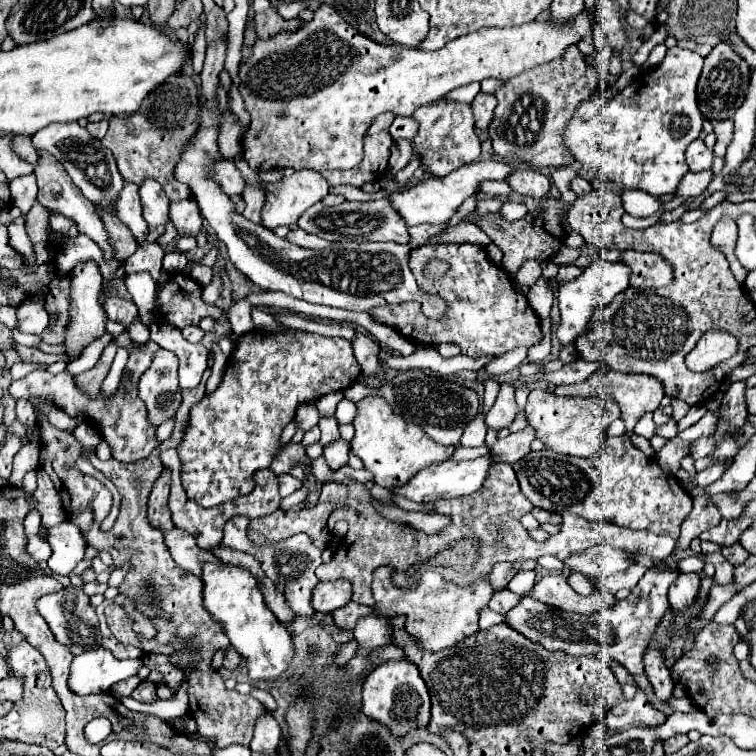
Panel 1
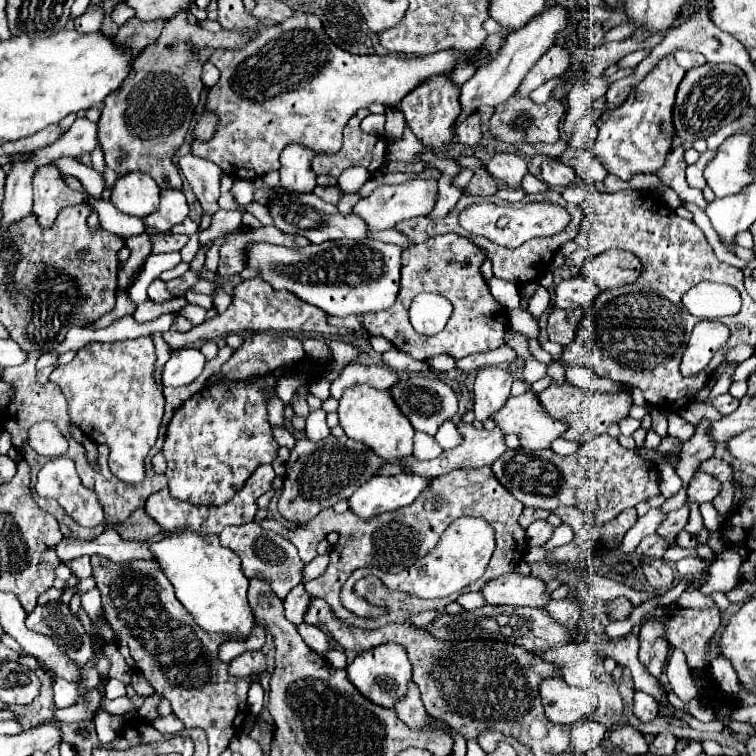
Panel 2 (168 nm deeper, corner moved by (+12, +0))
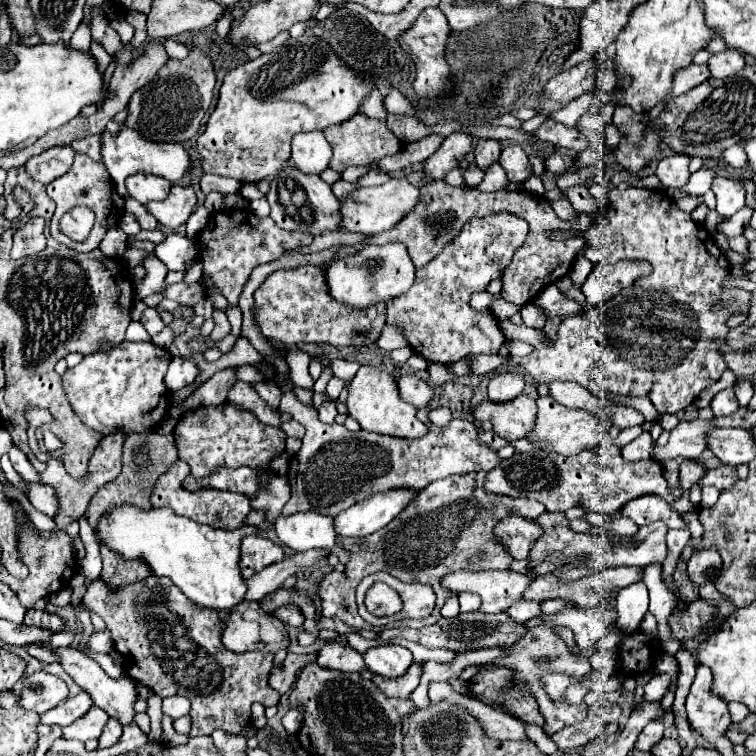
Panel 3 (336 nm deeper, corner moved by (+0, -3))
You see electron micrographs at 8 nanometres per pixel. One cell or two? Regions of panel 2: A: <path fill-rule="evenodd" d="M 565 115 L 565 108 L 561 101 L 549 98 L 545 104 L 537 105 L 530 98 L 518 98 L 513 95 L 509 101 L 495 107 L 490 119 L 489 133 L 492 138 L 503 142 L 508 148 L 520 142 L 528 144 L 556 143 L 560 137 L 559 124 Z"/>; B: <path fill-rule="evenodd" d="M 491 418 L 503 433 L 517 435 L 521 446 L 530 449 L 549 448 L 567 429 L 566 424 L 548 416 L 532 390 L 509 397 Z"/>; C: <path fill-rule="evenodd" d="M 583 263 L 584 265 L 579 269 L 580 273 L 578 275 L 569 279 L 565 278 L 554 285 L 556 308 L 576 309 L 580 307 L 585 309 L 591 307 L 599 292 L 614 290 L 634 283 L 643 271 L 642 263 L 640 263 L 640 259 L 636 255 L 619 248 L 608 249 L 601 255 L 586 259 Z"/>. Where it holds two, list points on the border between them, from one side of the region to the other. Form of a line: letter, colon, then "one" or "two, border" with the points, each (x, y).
A: one
B: one
C: two, border (579, 274), (590, 279), (599, 291)

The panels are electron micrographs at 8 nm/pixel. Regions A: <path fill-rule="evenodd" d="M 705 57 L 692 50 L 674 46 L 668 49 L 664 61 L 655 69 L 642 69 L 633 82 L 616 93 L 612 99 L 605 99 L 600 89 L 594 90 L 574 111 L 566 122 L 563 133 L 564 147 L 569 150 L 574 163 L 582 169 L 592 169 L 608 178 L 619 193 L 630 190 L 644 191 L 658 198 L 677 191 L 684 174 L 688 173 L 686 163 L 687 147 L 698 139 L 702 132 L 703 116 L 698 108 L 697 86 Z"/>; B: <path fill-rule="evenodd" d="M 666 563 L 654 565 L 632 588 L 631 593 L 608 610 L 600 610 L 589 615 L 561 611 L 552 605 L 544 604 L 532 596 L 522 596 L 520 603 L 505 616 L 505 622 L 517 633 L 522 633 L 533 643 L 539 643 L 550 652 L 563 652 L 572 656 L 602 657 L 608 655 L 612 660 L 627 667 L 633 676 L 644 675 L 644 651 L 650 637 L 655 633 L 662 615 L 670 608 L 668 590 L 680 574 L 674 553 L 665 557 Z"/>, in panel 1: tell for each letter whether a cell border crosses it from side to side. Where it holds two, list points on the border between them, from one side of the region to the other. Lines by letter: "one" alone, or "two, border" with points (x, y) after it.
A: one
B: one

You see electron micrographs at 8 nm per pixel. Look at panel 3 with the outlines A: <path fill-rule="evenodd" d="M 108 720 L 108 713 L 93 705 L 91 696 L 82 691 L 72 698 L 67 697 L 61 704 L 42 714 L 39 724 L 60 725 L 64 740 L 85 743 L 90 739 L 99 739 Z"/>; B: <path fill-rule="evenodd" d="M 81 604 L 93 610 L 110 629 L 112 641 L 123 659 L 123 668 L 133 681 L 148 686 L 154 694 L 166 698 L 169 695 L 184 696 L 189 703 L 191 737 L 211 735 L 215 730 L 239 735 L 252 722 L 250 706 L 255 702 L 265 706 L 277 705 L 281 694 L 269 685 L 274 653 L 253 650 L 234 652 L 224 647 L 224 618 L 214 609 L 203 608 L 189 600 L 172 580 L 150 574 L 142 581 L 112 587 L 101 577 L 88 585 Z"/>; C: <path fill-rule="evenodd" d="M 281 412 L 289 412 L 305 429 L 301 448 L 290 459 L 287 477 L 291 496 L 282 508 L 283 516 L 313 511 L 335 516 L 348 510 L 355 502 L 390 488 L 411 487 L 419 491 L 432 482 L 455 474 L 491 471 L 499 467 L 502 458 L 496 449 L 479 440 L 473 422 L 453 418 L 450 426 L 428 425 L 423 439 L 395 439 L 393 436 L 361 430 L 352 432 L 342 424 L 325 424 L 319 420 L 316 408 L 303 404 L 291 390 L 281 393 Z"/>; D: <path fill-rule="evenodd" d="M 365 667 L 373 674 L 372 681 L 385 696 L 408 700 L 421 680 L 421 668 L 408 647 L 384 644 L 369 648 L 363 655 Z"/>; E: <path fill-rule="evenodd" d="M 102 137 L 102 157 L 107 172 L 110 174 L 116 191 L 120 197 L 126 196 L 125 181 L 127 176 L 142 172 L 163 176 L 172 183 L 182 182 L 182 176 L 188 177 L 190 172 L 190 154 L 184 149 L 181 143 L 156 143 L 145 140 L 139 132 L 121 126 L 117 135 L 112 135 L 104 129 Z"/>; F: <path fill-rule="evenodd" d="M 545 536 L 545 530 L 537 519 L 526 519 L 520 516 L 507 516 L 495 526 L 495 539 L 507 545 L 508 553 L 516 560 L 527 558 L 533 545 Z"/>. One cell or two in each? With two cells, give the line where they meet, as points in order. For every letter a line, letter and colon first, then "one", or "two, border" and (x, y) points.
A: two, border (93, 705), (86, 713), (62, 727)
B: one
C: one
D: two, border (415, 661), (398, 678), (382, 678), (376, 674), (373, 675)
E: one
F: one

